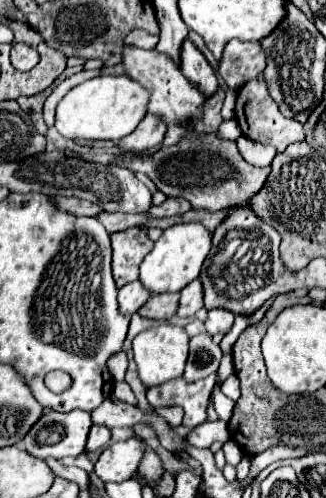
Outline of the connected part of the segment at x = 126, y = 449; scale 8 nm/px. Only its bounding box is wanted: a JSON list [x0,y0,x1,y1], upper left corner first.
[95,439,143,481]

